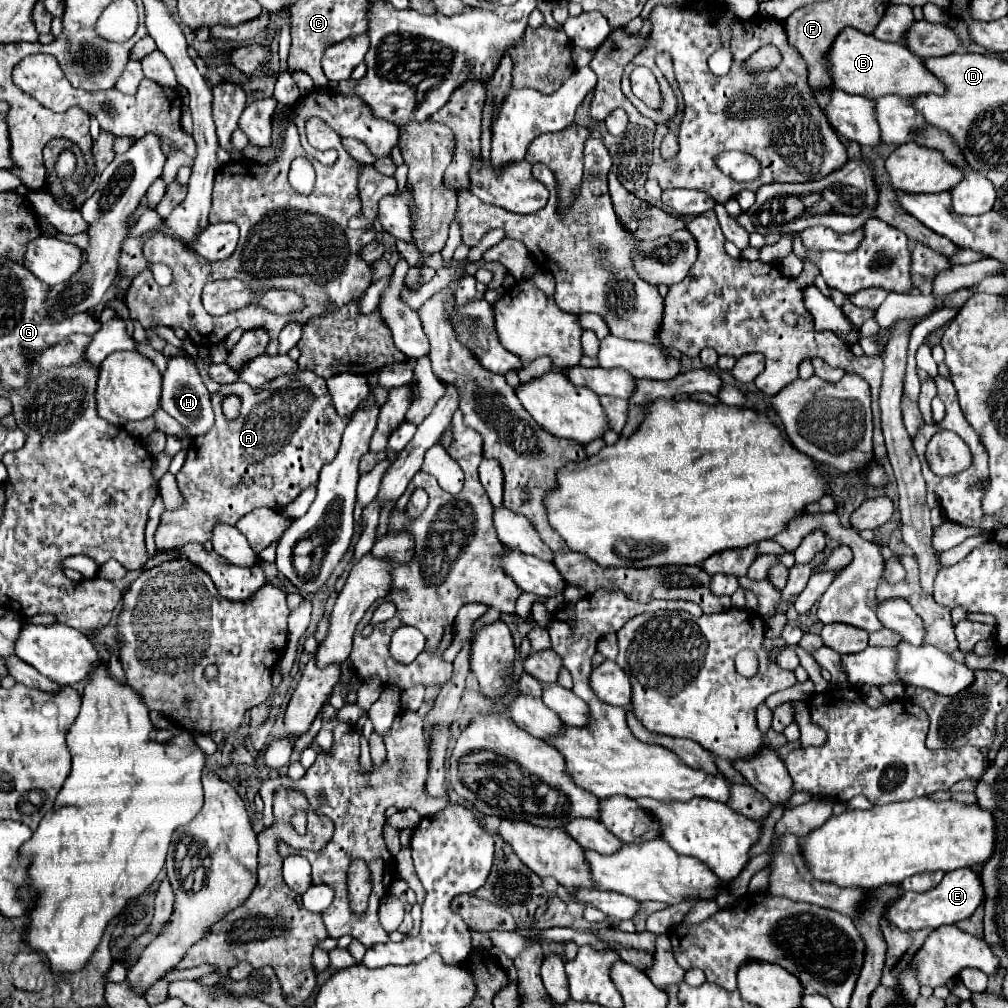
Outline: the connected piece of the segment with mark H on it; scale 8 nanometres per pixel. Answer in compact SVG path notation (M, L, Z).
M187 357L169 359L167 371L163 373L161 407L185 429L189 441L209 433L209 429L213 427L215 417L213 417L213 409L211 409L211 401L209 401L209 391L207 391L207 387L201 381L195 363L189 361Z

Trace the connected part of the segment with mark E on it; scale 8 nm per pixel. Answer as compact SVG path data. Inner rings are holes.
M955 869L945 873L941 883L929 891L923 893L903 891L901 897L895 899L885 911L885 919L889 919L889 923L899 927L901 931L917 931L923 927L937 929L939 925L949 925L967 919L979 907L981 899L983 899L983 885L977 873L973 873L971 869Z

